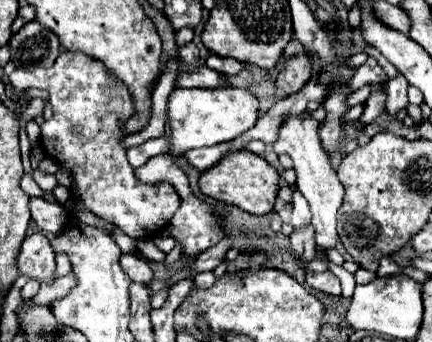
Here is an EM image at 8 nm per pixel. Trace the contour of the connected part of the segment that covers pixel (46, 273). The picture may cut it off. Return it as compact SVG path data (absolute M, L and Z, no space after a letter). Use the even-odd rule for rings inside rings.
M32 232L26 236L20 256L18 268L24 276L38 282L54 282L54 252L50 250L50 240L42 232Z

